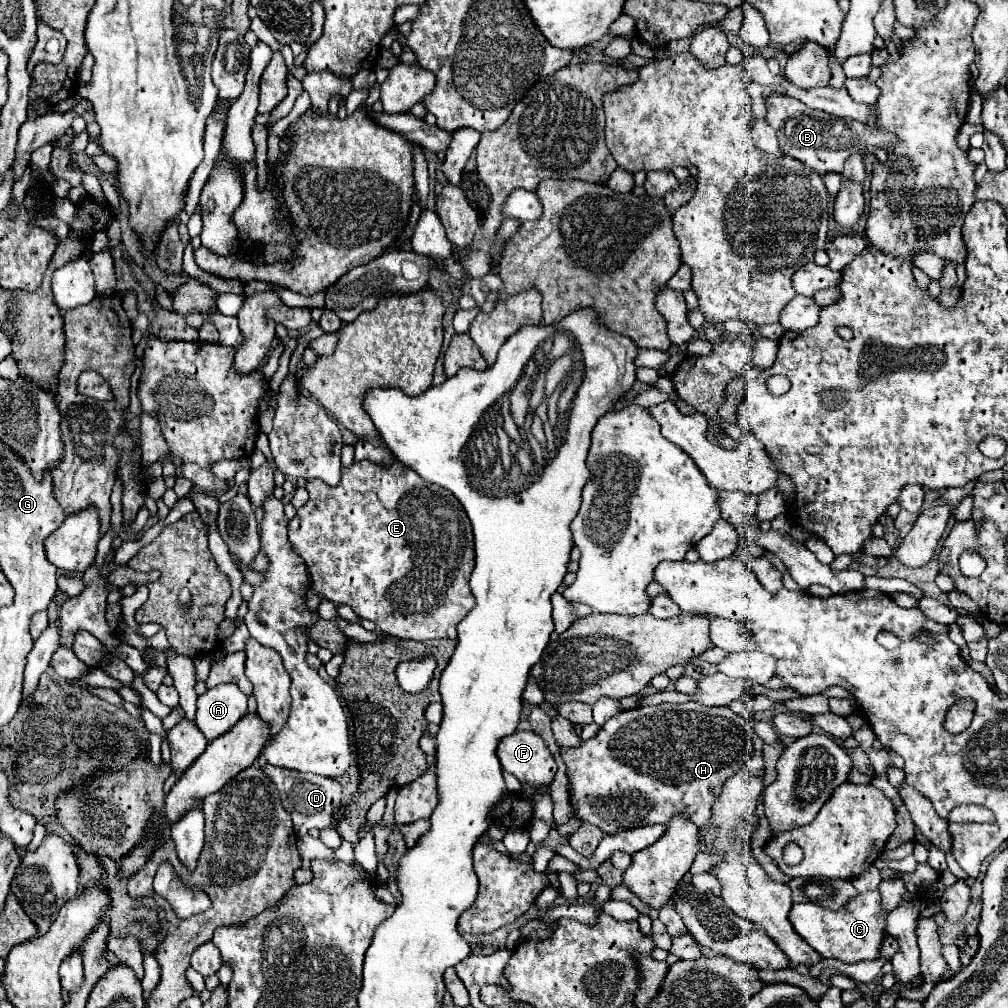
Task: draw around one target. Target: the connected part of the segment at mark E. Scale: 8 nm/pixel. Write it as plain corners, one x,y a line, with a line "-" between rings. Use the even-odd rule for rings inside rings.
356,461
350,467
342,467
342,479
336,487
324,485
320,479
310,479
306,483
306,491
310,493
310,499
306,501
304,507
296,511
294,519
288,523
288,539
294,545
294,551
306,561
316,593
330,599
334,605
342,605
342,603
350,605
358,617
374,621
378,631
398,639
412,639
412,641
428,641
428,639
444,639
444,637
456,639
458,635
456,625
476,605
476,599
468,585
470,573
474,569
474,537
472,537
472,527
470,527
470,519
466,511
462,509
460,501
450,491
424,481
416,471
400,465
398,461
394,461
388,467
376,465
372,461

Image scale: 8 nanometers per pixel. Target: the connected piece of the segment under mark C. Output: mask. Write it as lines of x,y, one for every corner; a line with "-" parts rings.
866,891
842,905
836,913
816,903
794,903
790,911
790,923
794,931
814,949
820,957
834,957
844,963
858,963
866,959
878,959
880,947
886,937
888,911
882,907
880,891

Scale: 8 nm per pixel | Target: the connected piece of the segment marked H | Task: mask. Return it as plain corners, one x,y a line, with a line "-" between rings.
688,701
688,703
682,703
682,705
662,703
662,705
656,705
656,707
620,711
620,713
616,713
612,719
608,719
608,721
604,723
604,727
598,731
596,737
584,741
584,743
578,745
578,747
568,747
568,749
560,748
560,754
567,769
572,807
574,807
576,817
580,815
582,821
600,827
604,833
618,833
618,831
624,831
624,829
634,829
634,827
654,825
654,823
666,825
672,815
676,815
676,813
686,813
698,827
706,829
706,843
712,843
714,837
716,837
716,827
712,825
712,819
714,819
714,817
712,817
712,805
714,805
716,797
720,795
722,785
726,783
726,779
728,779
730,775
734,775
734,773
738,773
742,767
746,767
752,757
762,757
762,747
764,747
764,741
754,733
752,725
750,725
744,717
736,715
734,711
730,711
728,707
706,707
706,705
700,705
700,703
696,703
696,701

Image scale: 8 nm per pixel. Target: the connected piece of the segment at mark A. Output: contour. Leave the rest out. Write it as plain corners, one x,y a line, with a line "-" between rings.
224,683
208,689
198,697
196,725
206,735
208,741
228,733
246,713
248,697
240,691
238,685

